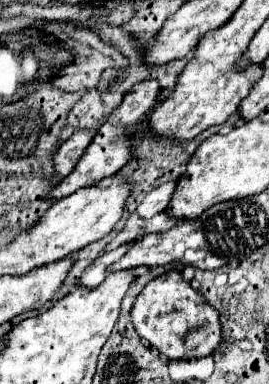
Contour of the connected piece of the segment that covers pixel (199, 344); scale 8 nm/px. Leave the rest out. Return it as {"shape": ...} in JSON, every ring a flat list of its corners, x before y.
{"shape":[[179,269,159,275,137,295,131,307,131,319,137,333,167,359,207,357,221,341,219,313,183,279]]}

